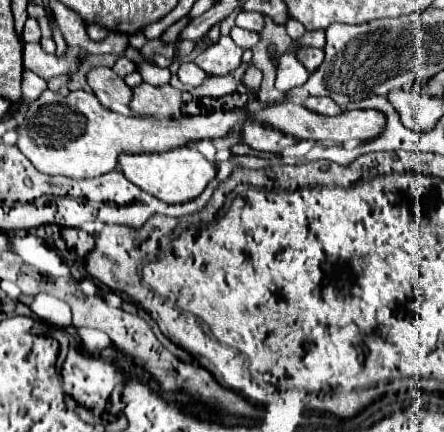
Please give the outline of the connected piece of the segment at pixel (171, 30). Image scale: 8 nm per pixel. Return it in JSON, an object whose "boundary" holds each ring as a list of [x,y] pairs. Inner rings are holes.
{"boundary":[[[181,18],[181,20],[175,22],[173,26],[169,26],[169,28],[161,34],[161,42],[163,42],[163,44],[171,44],[171,42],[175,42],[177,36],[179,36],[179,32],[187,26],[187,22],[189,22],[189,18]]]}

